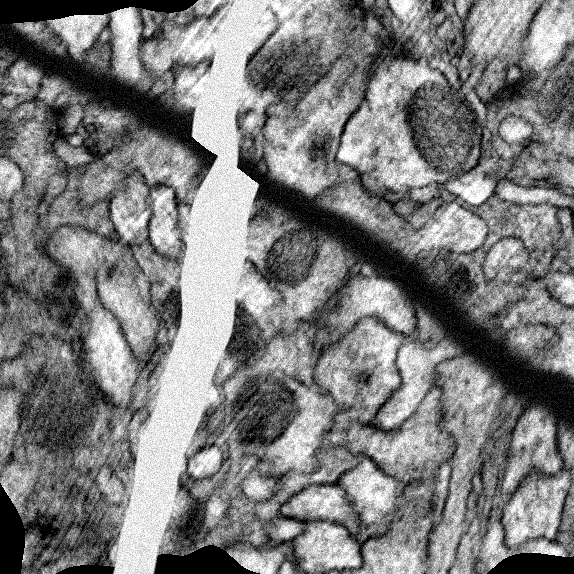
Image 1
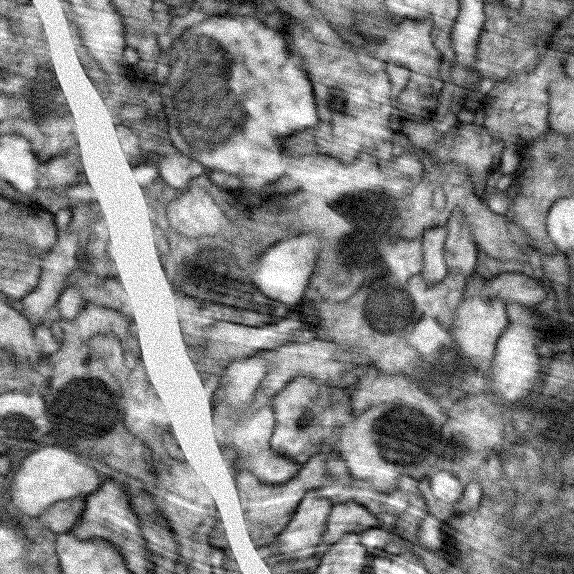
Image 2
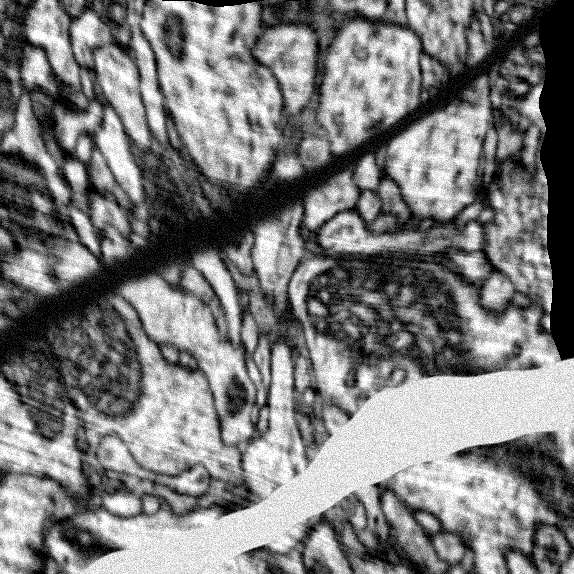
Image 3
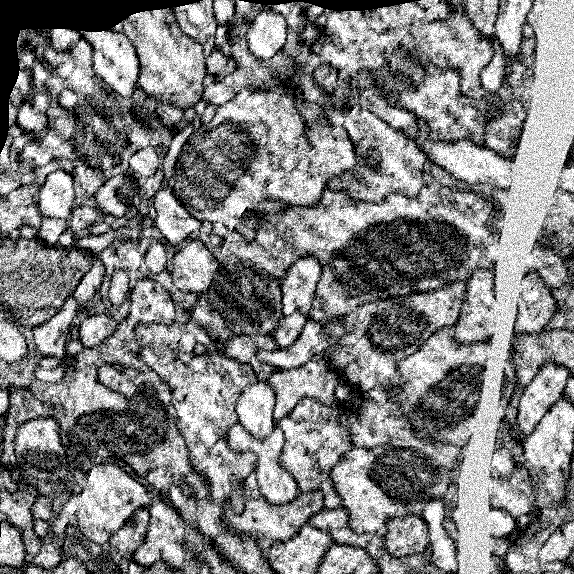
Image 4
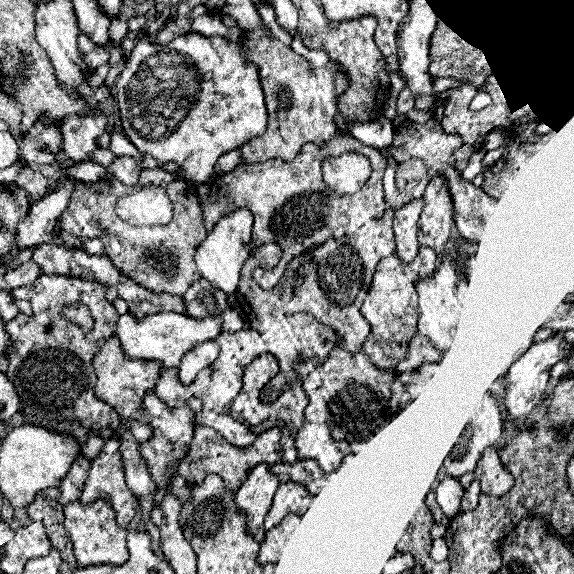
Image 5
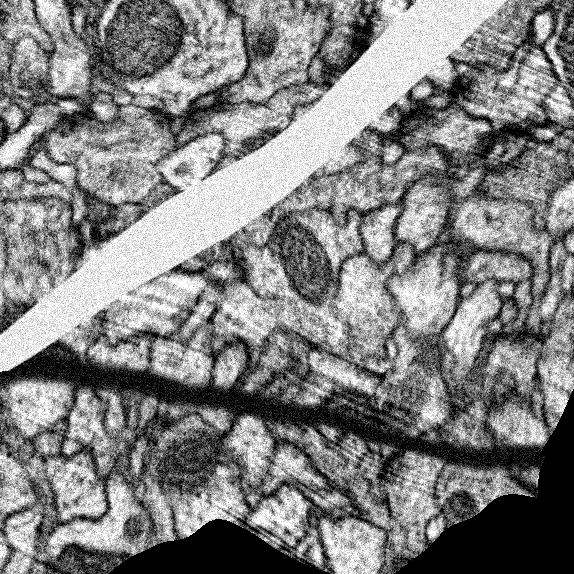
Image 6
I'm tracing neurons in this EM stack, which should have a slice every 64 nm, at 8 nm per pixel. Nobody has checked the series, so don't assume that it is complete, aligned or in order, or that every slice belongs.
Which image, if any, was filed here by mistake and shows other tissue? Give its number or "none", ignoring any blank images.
3

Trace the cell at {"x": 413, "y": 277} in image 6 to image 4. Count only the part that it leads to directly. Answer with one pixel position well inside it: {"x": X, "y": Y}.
{"x": 549, "y": 386}

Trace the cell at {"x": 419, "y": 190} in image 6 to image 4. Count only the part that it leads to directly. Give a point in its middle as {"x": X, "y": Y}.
{"x": 536, "y": 307}

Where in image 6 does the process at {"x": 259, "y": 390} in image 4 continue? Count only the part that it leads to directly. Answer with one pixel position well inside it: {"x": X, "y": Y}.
{"x": 208, "y": 303}

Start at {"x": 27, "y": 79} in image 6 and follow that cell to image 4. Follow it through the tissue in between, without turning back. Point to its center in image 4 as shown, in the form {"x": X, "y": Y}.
{"x": 82, "y": 219}

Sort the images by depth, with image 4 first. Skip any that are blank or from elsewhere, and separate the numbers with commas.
4, 1, 2, 5, 6

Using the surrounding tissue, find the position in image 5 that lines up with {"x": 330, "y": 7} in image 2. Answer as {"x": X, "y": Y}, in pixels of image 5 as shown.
{"x": 276, "y": 17}

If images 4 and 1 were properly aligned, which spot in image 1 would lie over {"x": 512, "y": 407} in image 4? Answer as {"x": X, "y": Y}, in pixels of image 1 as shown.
{"x": 159, "y": 330}

